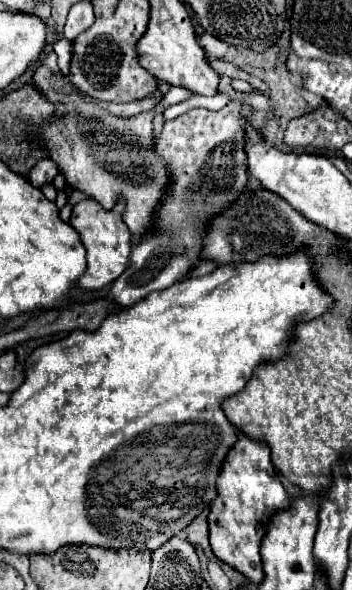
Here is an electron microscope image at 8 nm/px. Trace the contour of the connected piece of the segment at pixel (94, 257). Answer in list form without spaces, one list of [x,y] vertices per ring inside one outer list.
[[[81,200],[69,218],[69,224],[79,234],[85,250],[87,250],[87,272],[77,280],[77,288],[83,290],[101,290],[103,286],[111,284],[115,278],[119,278],[125,268],[131,254],[131,234],[129,228],[121,220],[121,206],[107,212],[97,204],[95,200]]]

